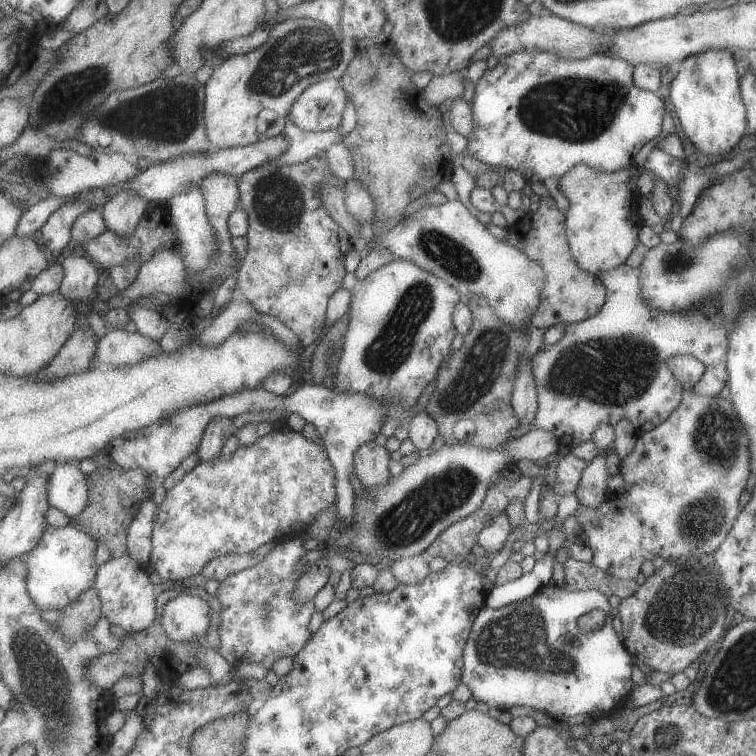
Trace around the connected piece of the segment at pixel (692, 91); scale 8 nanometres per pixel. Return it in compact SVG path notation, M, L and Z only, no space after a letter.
M707 48L707 50L701 50L699 54L689 54L687 58L683 58L677 75L670 82L670 101L677 114L679 126L683 130L683 134L687 136L687 140L705 156L719 156L720 154L722 157L728 157L729 152L748 132L738 78L735 58L729 49Z

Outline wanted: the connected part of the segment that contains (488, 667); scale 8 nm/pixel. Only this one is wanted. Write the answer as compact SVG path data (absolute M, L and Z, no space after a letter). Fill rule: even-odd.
M549 584L521 602L496 609L483 605L473 621L464 648L464 673L461 674L461 684L467 686L471 698L481 708L501 707L509 711L509 708L515 706L529 706L560 723L562 719L579 714L587 714L595 721L600 717L610 716L625 702L633 686L633 665L631 655L624 647L621 637L611 627L615 613L609 606L607 597L595 589L567 592L562 586ZM595 609L605 614L605 623L595 632L581 632L577 628L577 618Z

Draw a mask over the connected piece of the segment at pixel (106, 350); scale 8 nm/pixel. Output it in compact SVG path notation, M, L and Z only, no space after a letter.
M107 329L97 346L96 358L105 364L116 367L130 367L161 352L157 340L136 332L127 332L125 329Z

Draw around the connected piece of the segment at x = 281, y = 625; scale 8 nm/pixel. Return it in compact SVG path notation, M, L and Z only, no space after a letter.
M301 536L281 541L259 564L220 582L215 594L221 602L220 653L234 667L257 662L272 669L277 660L295 658L308 645L314 635L311 616L317 608L313 600L297 602L295 595L297 582L309 570L310 564L301 562L305 552L305 541Z

